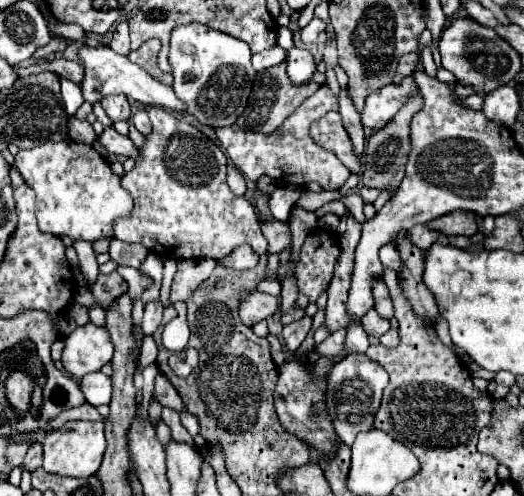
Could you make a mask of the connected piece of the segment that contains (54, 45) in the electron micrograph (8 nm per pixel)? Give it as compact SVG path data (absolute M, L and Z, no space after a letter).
M51 40L47 46L43 46L43 50L37 50L33 54L33 58L43 58L43 56L49 56L49 54L55 54L55 52L63 52L67 48L65 42L59 42L59 40Z

